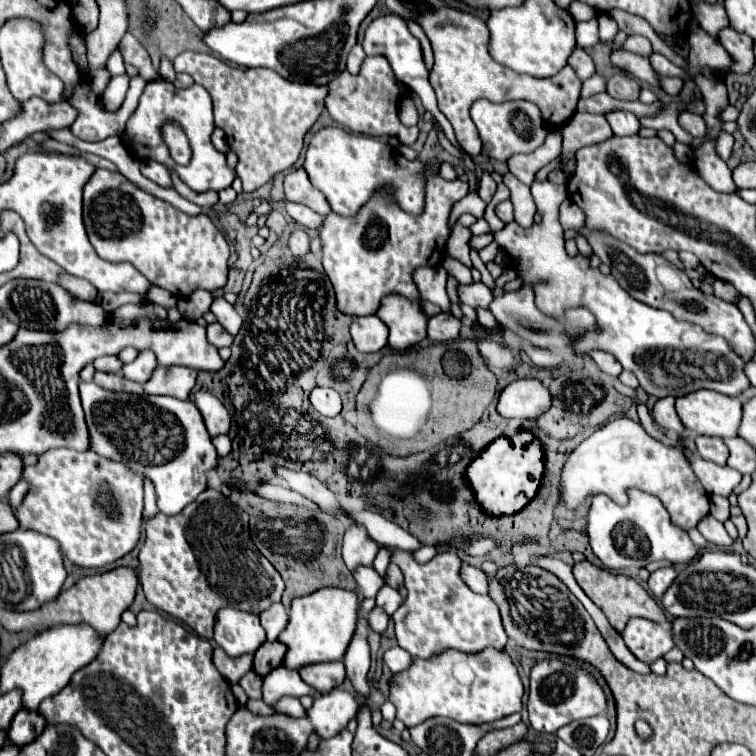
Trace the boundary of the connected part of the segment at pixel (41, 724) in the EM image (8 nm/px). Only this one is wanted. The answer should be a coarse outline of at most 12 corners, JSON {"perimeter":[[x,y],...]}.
{"perimeter":[[21,709],[9,727],[9,741],[25,747],[45,729],[39,711]]}

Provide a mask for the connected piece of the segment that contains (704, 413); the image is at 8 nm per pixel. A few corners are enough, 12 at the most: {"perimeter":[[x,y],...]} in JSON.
{"perimeter":[[713,391],[677,399],[697,435],[735,437],[741,399]]}

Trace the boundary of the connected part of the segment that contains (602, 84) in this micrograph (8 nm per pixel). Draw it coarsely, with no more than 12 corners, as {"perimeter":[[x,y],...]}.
{"perimeter":[[599,73],[583,81],[581,95],[591,97],[607,91]]}

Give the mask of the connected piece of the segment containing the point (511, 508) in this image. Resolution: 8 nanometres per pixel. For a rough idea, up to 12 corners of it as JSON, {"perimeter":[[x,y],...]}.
{"perimeter":[[529,429],[495,439],[467,469],[489,515],[521,511],[545,473]]}

